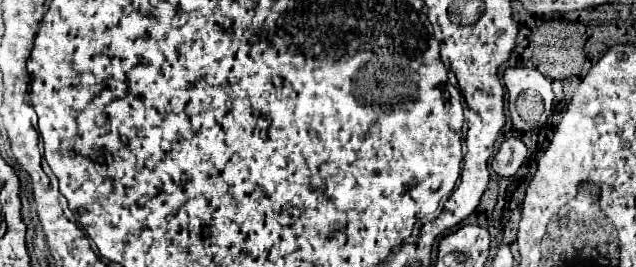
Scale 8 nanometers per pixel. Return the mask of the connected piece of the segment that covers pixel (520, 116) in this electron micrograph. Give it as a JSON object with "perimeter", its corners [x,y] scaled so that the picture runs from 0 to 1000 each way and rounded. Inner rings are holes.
{"perimeter":[[[797,255],[791,277],[791,307],[797,322],[807,479],[816,494],[832,494],[832,487],[851,479],[860,457],[860,434],[866,427],[866,404],[869,404],[866,307],[838,255]]]}

